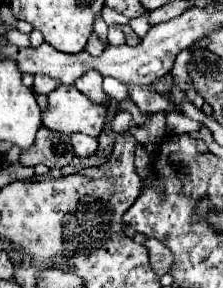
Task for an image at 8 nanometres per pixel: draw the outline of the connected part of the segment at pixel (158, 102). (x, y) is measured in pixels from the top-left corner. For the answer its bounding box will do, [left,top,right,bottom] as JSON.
[128,87,174,115]

